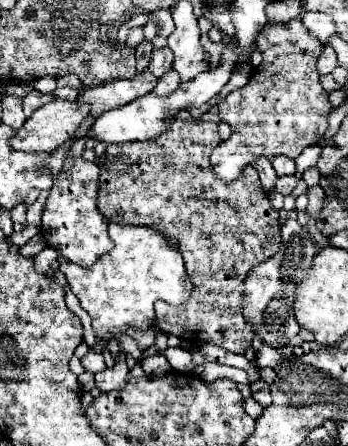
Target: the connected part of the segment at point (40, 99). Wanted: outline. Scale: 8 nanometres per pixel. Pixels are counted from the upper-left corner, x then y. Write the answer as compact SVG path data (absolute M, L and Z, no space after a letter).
M33 89L31 93L27 93L23 97L23 111L25 111L25 117L31 117L35 109L39 109L41 105L45 105L47 101L53 101L53 95L43 95L39 93L37 89Z

